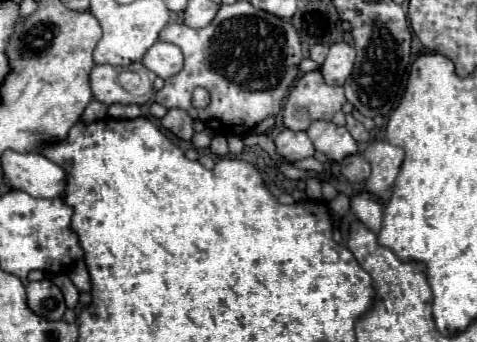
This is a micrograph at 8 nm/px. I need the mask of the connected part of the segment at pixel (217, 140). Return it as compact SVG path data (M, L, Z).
M215 135L213 137L213 141L211 141L211 153L213 155L217 155L217 157L225 157L227 153L229 153L229 143L227 143L227 139L223 137L223 135Z

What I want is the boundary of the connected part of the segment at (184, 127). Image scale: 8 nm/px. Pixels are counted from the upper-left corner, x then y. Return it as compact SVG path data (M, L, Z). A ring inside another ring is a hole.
M169 109L167 115L161 119L163 127L169 129L171 133L175 133L181 139L191 139L193 137L193 119L189 117L187 111L181 109Z

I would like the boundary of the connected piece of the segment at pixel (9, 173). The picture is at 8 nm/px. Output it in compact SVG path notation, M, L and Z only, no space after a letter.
M5 151L1 157L3 183L11 189L25 191L33 197L51 199L59 197L65 187L65 171L45 159L41 153Z

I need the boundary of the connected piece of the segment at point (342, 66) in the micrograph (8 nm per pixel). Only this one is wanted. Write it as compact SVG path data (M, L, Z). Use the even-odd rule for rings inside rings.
M347 43L331 45L329 55L327 55L325 63L321 65L321 75L323 75L325 83L343 85L353 71L353 63L355 63L355 49L353 47L349 47Z

